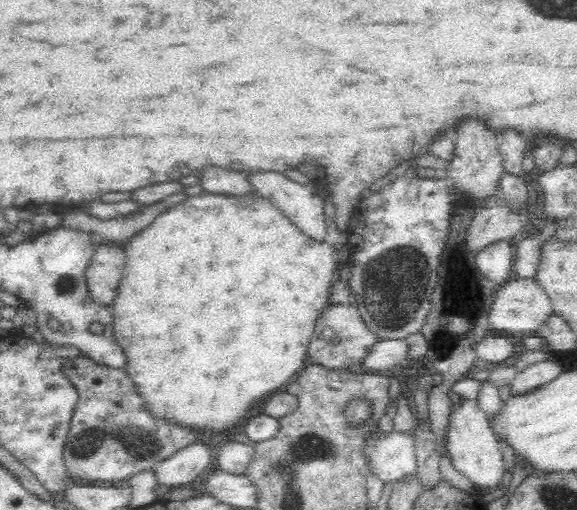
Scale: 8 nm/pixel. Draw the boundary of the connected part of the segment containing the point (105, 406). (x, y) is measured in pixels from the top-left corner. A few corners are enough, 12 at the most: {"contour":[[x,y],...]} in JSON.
{"contour":[[80,357],[68,478],[109,485],[197,443],[123,368]]}

